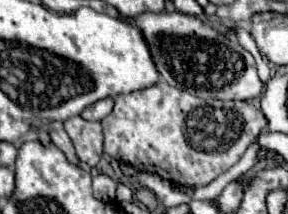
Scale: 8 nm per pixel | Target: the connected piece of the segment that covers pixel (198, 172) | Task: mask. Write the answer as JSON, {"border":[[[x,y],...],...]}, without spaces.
{"border":[[[163,79],[147,89],[119,95],[113,111],[101,121],[105,135],[105,153],[115,157],[119,163],[127,163],[139,171],[157,173],[173,185],[203,187],[209,185],[217,175],[233,167],[247,147],[255,141],[259,131],[267,127],[267,119],[247,101],[203,101],[187,91],[167,85]]]}

